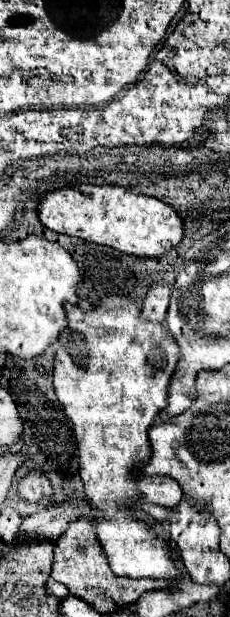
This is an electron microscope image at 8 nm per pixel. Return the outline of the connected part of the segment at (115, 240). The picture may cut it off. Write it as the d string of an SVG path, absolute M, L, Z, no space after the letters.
M89 186L61 188L45 194L39 202L39 218L53 232L105 244L125 254L157 258L177 248L185 236L179 212L151 196L133 194L121 186Z

